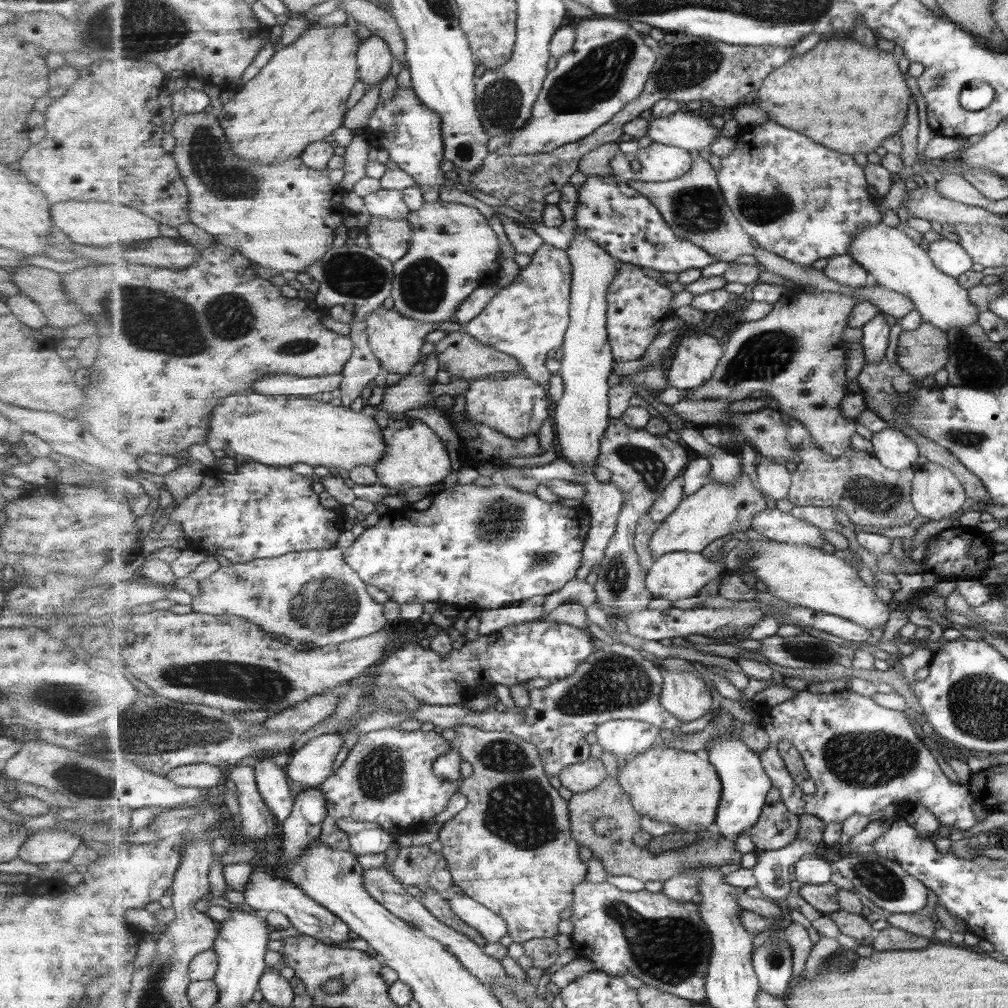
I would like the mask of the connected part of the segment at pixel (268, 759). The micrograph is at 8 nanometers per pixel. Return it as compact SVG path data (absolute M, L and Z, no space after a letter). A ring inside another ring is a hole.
M274 755L265 756L253 767L259 792L269 806L271 814L282 823L293 813L295 798L285 766L279 766L273 759Z

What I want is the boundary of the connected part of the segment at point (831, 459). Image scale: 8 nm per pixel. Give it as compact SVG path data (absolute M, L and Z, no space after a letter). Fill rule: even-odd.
M787 416L790 428L788 428L788 439L794 444L802 461L792 473L792 487L787 498L796 506L830 506L841 508L848 518L855 524L872 526L877 528L892 528L905 526L911 520L920 516L912 501L912 484L916 473L916 467L905 470L891 470L887 468L872 452L861 451L851 447L843 456L831 456L823 448L815 443L809 429L796 418Z

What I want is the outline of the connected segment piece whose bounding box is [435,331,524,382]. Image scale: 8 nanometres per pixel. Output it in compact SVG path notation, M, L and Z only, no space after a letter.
M451 332L443 337L435 344L437 359L442 370L446 370L452 375L471 380L485 378L490 374L497 372L522 372L524 366L517 360L517 357L511 356L509 353L501 352L492 345L483 344L482 341L464 332Z

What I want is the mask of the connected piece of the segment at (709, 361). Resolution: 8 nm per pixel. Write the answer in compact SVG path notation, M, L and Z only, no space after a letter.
M685 334L667 371L670 386L695 389L713 378L725 346L711 334Z

